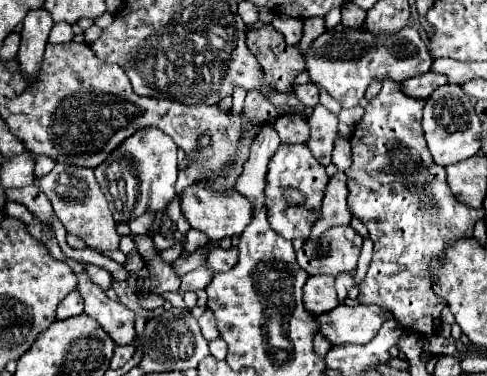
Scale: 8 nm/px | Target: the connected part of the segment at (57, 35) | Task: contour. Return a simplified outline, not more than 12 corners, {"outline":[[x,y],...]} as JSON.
{"outline":[[55,23],[49,43],[69,43],[73,29],[69,23]]}

